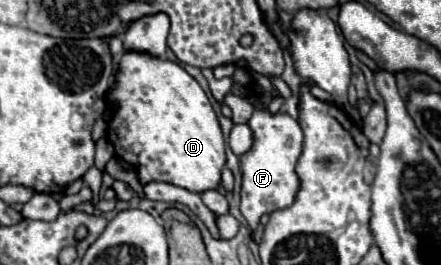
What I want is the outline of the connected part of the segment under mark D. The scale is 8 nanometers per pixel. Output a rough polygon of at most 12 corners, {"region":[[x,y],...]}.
{"region":[[125,51],[107,137],[141,185],[219,185],[225,139],[181,65]]}

